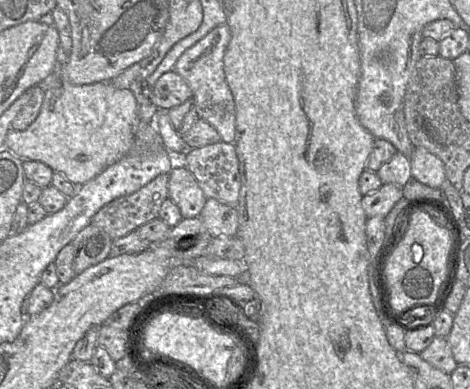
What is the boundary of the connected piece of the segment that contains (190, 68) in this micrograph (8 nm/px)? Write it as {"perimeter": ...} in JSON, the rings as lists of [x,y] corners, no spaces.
{"perimeter":[[[227,24],[212,29],[206,36],[187,49],[177,60],[174,71],[189,85],[199,119],[205,120],[219,133],[221,140],[235,143],[236,105],[224,72],[224,54],[231,40]]]}

